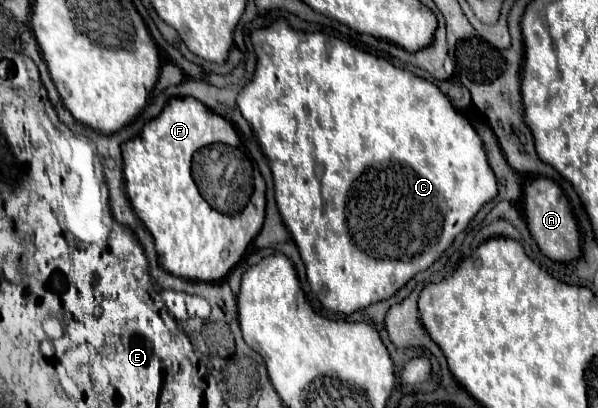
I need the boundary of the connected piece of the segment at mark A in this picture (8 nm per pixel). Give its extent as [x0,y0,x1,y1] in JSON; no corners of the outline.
[524,178,582,262]

